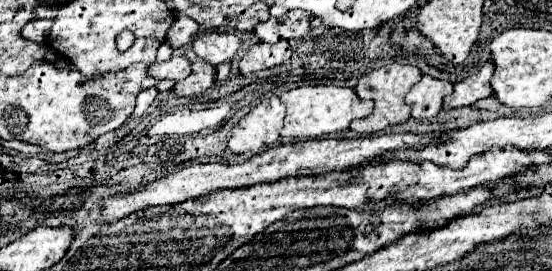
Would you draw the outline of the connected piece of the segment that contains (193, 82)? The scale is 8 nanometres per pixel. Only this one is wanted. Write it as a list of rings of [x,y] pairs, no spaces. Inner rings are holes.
[[[188,48],[184,56],[192,62],[192,74],[186,80],[176,82],[174,92],[178,96],[194,96],[194,94],[206,92],[216,82],[216,68],[210,66],[208,62],[198,60],[192,48]]]

